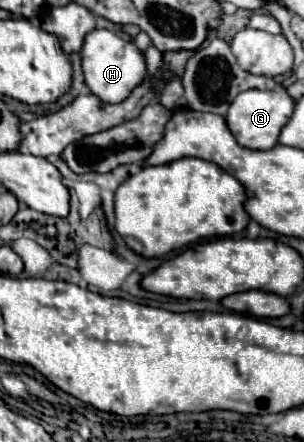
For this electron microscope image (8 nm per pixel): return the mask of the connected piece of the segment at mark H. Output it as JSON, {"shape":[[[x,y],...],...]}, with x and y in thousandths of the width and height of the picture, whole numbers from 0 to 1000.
{"shape":[[[309,66],[276,84],[276,102],[263,115],[276,183],[303,215],[336,224],[342,233],[395,233],[414,224],[447,192],[480,179],[480,133],[454,115],[441,97],[408,93],[362,66]]]}

